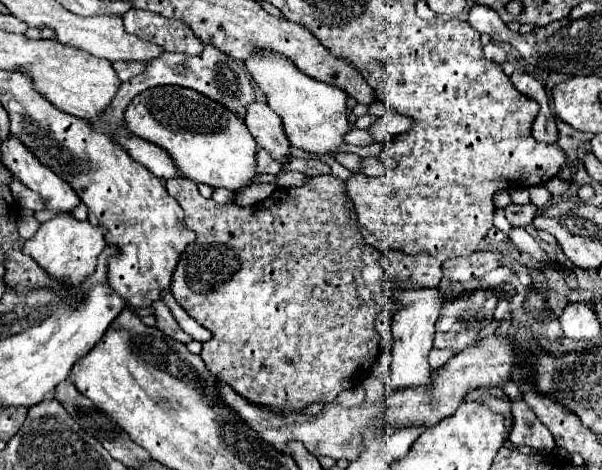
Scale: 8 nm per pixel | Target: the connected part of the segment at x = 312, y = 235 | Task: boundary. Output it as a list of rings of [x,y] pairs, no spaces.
[[[332,174],[310,178],[308,184],[300,186],[300,188],[277,188],[269,198],[254,206],[254,208],[252,206],[238,208],[236,204],[218,204],[212,198],[204,198],[198,192],[196,182],[192,182],[188,178],[168,180],[166,190],[182,206],[184,226],[196,234],[196,240],[186,246],[186,250],[182,252],[182,256],[178,260],[178,266],[172,274],[170,290],[176,298],[176,302],[192,318],[196,318],[204,328],[208,328],[214,334],[212,340],[202,344],[202,352],[200,352],[200,358],[204,360],[206,368],[214,376],[218,376],[226,384],[230,384],[238,394],[252,400],[254,404],[272,406],[276,410],[302,410],[302,408],[306,408],[314,402],[320,402],[320,404],[334,402],[340,392],[358,386],[370,374],[370,370],[372,370],[372,366],[374,366],[374,362],[380,354],[380,346],[378,346],[380,334],[374,326],[374,320],[386,308],[386,304],[392,296],[390,286],[392,284],[398,284],[398,286],[438,286],[438,282],[442,280],[440,262],[434,256],[428,256],[426,252],[412,256],[412,254],[406,254],[406,252],[400,252],[400,250],[382,252],[382,250],[366,244],[366,240],[364,240],[364,236],[358,228],[356,212],[348,208],[350,196],[348,196],[348,190],[346,190],[346,182],[332,176]]]

